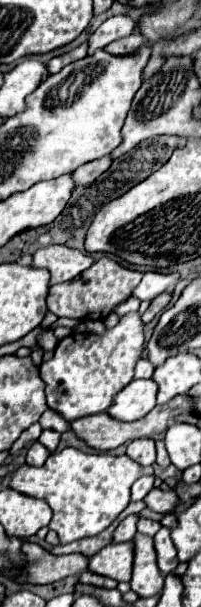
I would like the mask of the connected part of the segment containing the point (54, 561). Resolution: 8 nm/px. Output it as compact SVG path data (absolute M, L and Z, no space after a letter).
M24 541L22 545L28 565L22 567L24 577L18 581L28 581L36 585L44 583L54 583L70 575L80 575L82 571L88 569L88 557L82 553L72 553L72 555L52 555L50 551L42 549L40 543Z

